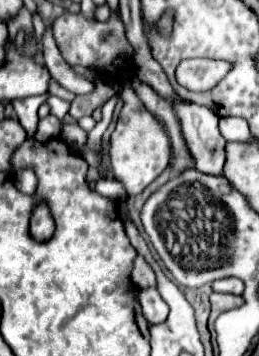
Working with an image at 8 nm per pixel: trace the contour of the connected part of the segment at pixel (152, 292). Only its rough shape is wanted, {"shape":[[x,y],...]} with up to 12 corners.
{"shape":[[157,288],[139,290],[147,322],[165,322],[169,306]]}

